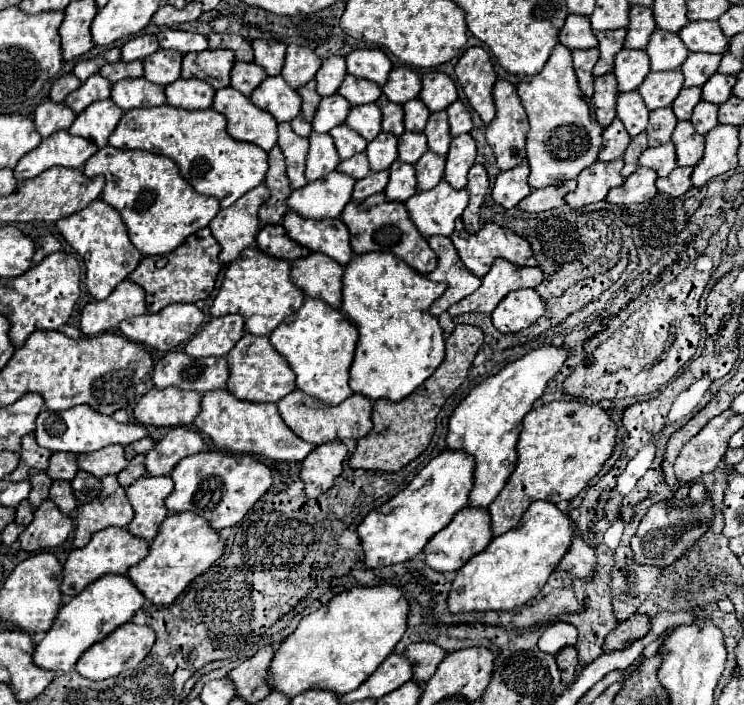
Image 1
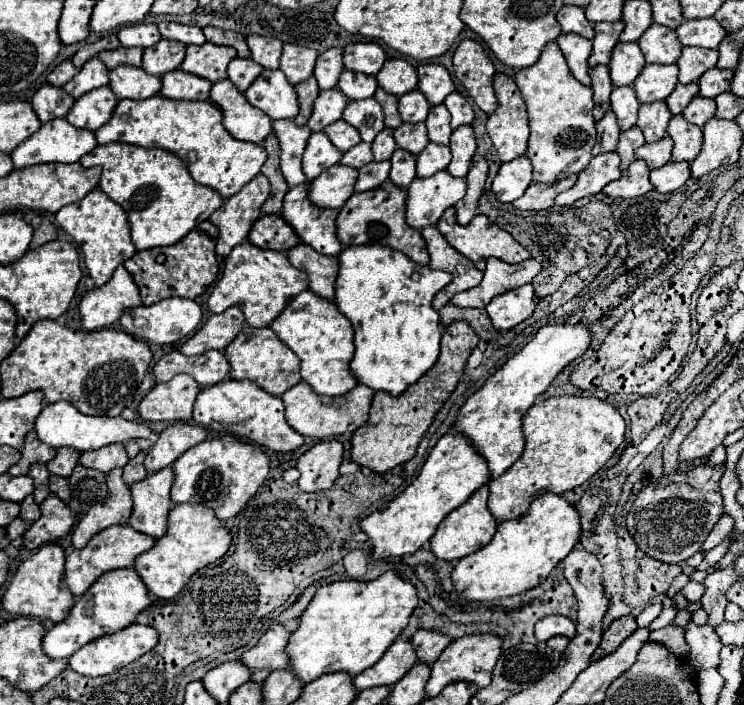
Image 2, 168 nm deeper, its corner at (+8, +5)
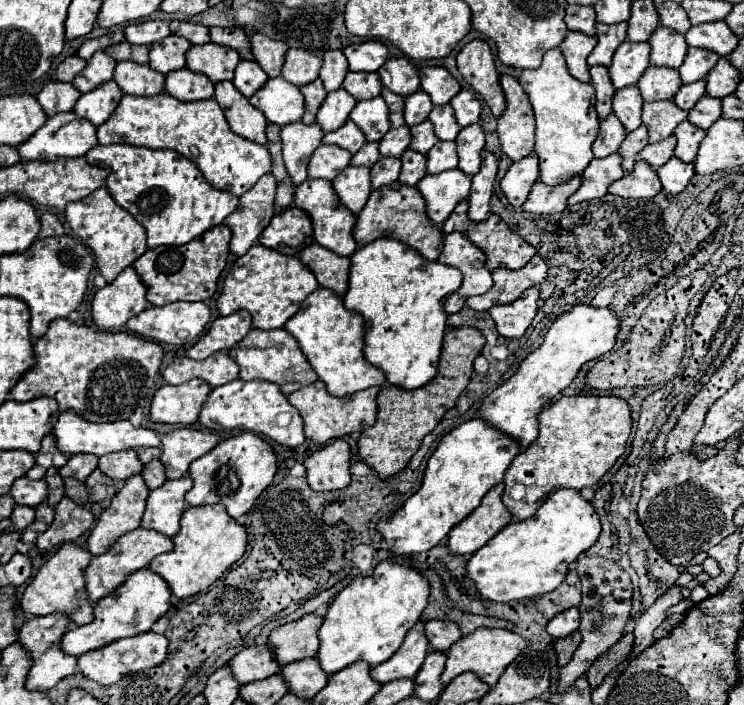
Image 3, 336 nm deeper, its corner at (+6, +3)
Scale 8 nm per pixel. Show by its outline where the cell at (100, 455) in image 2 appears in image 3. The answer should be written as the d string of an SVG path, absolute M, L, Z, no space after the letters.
M123 450L123 452L113 452L105 454L99 458L99 470L113 480L127 480L135 474L141 474L143 462L137 458L135 450Z

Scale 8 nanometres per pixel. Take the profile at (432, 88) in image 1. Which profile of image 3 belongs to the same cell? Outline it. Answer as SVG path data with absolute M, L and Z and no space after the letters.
M425 66L419 70L421 88L431 96L433 104L447 104L459 90L459 82L451 76L447 68Z

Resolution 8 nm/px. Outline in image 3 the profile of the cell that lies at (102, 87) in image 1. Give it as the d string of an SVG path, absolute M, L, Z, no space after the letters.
M101 50L101 52L97 52L97 54L87 62L87 66L75 76L73 86L79 88L81 92L89 92L89 90L97 88L99 84L111 80L115 66L117 66L117 62L115 62L113 58L109 58L109 56Z

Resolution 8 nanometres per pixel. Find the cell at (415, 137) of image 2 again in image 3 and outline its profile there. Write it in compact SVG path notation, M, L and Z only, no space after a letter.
M425 120L425 122L411 128L411 144L409 144L411 150L427 154L437 142L439 142L439 138L435 136L433 124L429 120Z

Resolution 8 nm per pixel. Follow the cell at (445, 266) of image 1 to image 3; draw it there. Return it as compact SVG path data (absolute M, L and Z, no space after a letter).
M445 234L445 248L439 256L439 262L455 266L463 272L463 286L445 300L447 314L459 312L467 298L483 294L493 286L491 272L485 268L485 260L485 252L475 248L475 244L471 244L463 234Z

